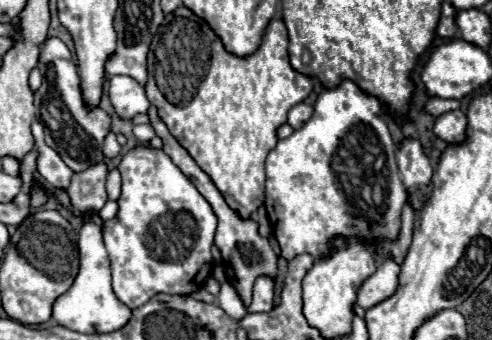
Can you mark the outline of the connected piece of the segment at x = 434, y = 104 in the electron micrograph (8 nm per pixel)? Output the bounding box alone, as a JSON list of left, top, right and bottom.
[426,98,460,116]

